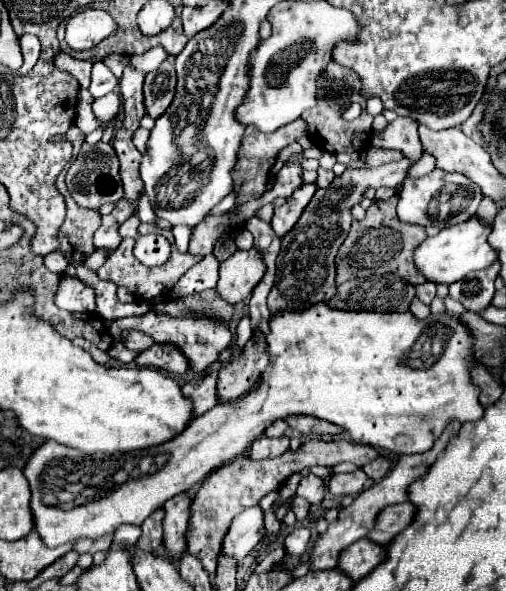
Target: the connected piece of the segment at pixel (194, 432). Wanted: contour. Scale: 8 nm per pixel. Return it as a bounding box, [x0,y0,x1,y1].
[25,304,483,548]

